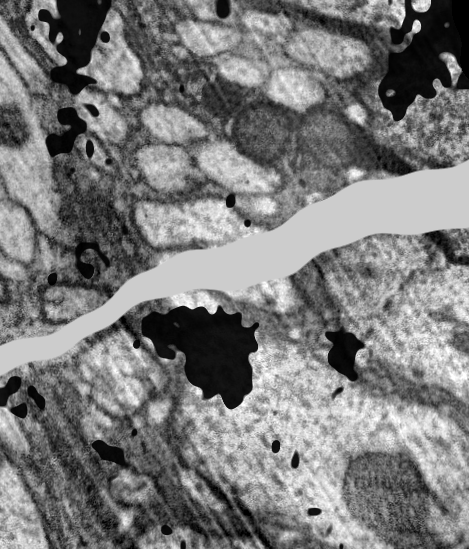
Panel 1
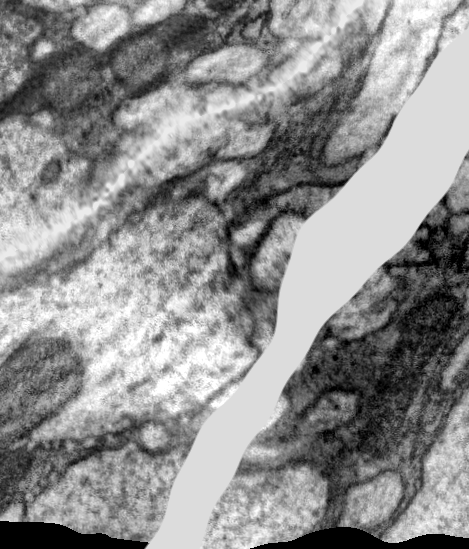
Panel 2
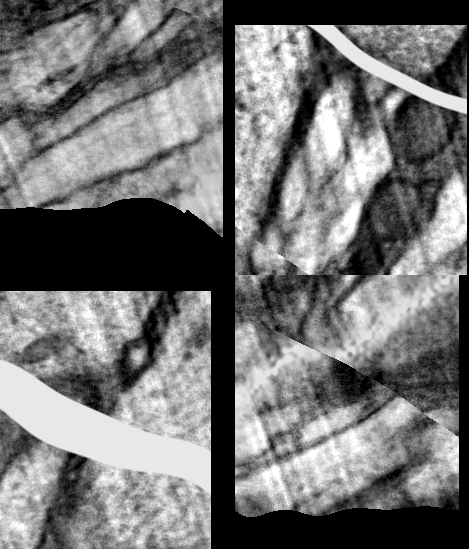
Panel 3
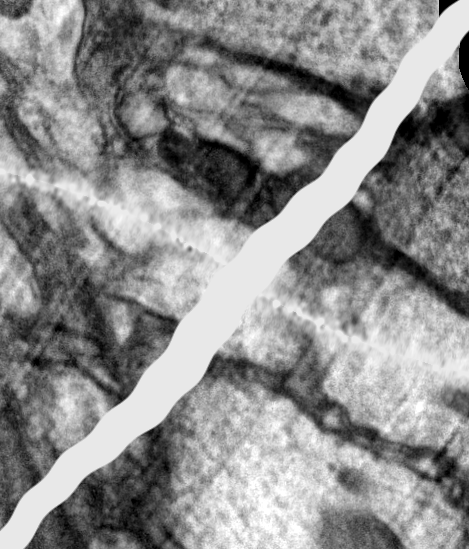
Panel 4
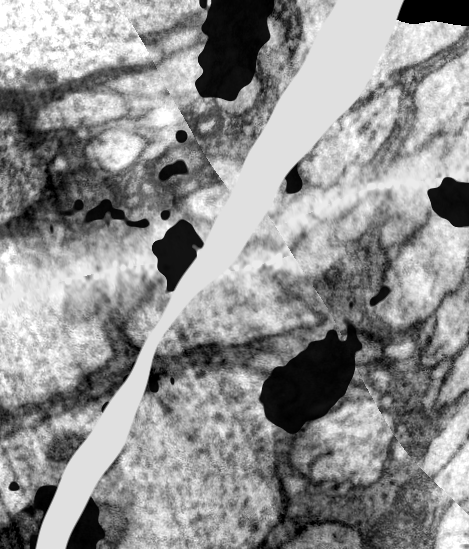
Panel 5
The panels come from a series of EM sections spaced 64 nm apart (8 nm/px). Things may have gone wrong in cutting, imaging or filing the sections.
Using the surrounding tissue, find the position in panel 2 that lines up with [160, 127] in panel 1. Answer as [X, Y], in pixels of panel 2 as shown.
[249, 64]

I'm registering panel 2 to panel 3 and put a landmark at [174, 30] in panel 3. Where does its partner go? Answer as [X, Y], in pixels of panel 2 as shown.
[314, 88]

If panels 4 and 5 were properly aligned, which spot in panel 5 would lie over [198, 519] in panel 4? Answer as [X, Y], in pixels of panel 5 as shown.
[254, 509]

